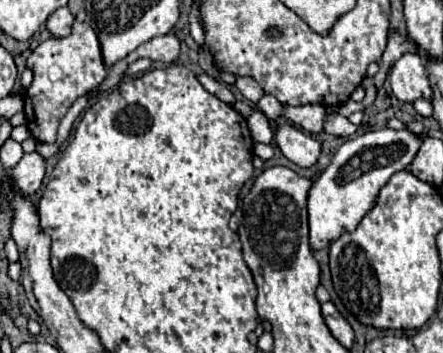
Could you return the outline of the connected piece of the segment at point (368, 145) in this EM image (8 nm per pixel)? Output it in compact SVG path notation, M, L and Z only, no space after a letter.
M408 127L380 129L348 139L332 157L326 171L316 179L308 193L310 217L310 247L322 249L346 231L354 231L364 215L376 205L380 189L396 171L406 171L408 163L416 159L422 139Z

